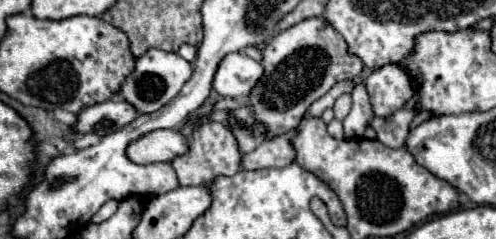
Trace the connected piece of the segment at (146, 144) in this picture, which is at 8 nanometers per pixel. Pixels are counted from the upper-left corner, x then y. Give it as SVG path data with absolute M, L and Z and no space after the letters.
M154 130L128 146L128 158L136 164L172 162L186 150L188 138L180 130Z

